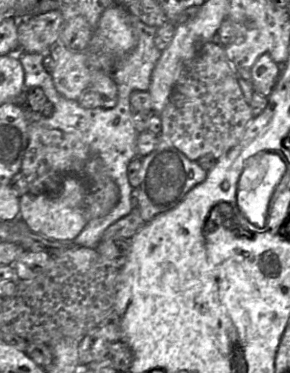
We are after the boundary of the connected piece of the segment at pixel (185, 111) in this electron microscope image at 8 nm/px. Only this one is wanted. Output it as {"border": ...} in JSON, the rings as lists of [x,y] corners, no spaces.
{"border":[[[212,41],[203,42],[198,46],[195,56],[181,68],[169,100],[159,114],[161,135],[192,161],[206,155],[216,160],[222,158],[241,141],[247,126],[254,118],[239,86],[238,72],[227,59],[224,48]]]}

